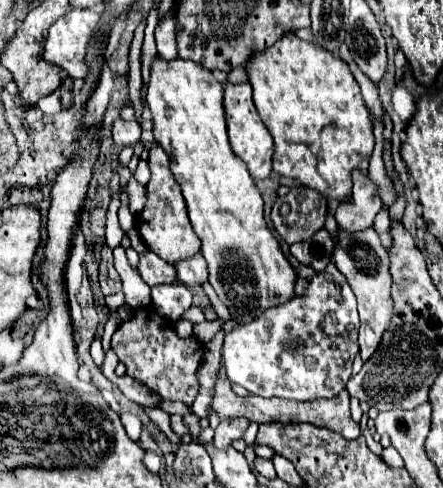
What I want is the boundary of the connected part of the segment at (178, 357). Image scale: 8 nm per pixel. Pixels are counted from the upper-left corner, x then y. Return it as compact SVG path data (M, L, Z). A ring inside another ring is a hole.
M136 310L128 322L122 322L112 336L112 350L126 364L126 374L146 384L152 392L166 400L180 400L192 404L198 396L198 368L204 360L204 346L194 338L180 338L166 318L152 310Z

